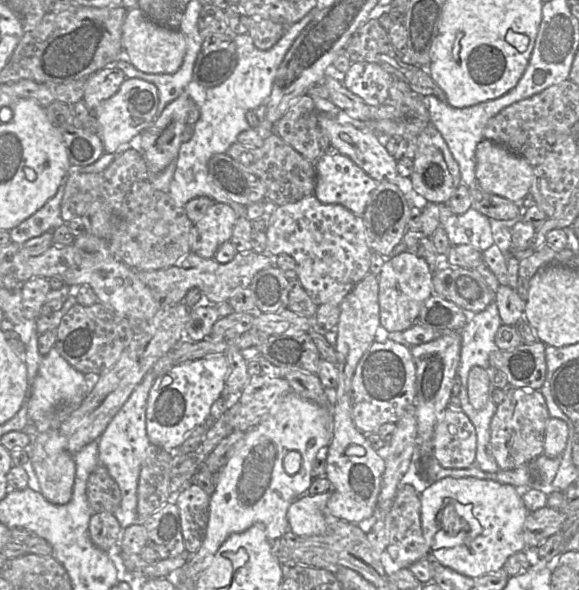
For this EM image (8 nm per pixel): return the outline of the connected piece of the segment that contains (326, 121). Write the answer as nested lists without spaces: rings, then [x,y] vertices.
[[[317,110],[317,113],[319,126],[327,132],[330,138],[331,150],[349,157],[357,166],[377,182],[382,180],[397,182],[397,161],[388,153],[386,146],[380,141],[377,133],[357,128],[352,123],[352,119],[341,111],[339,111],[338,114],[329,114]]]

